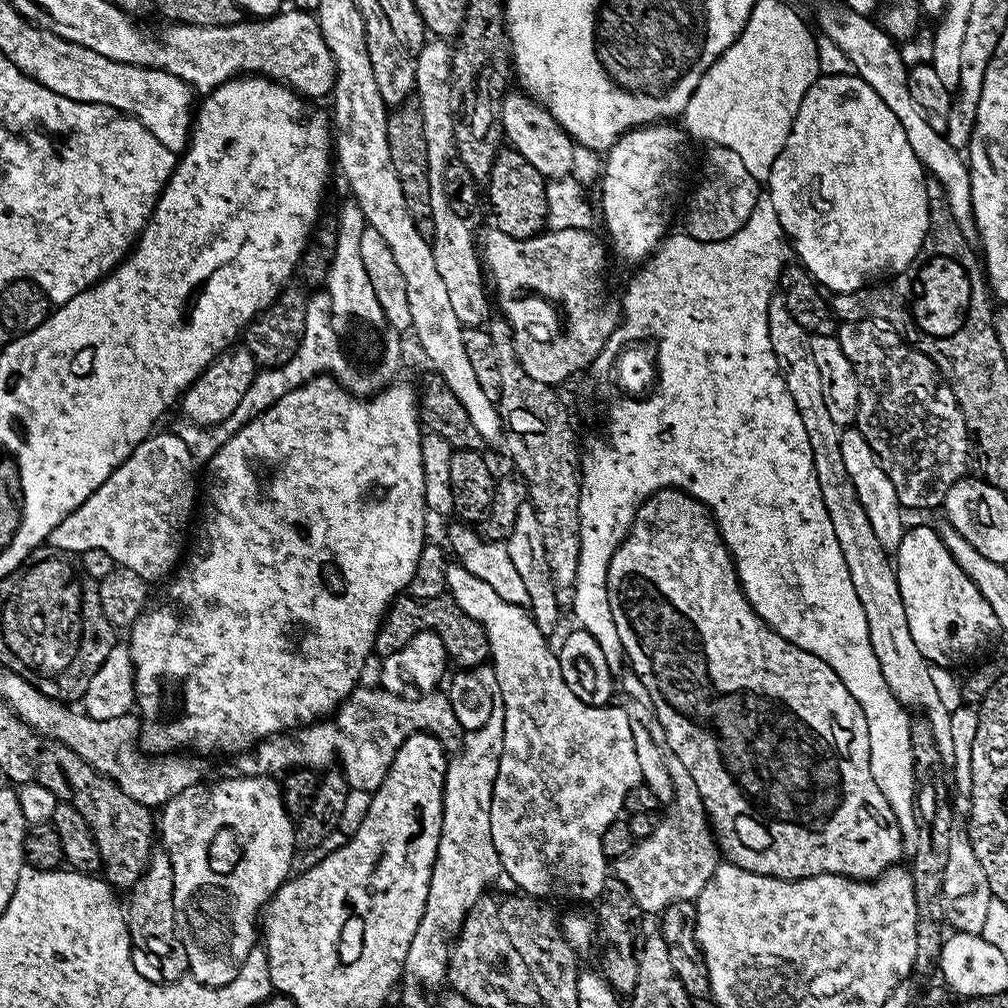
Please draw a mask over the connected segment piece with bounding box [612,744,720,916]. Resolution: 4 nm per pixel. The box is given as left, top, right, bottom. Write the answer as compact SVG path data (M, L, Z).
M666 744L659 747L666 766L674 807L667 810L651 834L635 841L624 856L613 861L612 874L626 884L641 913L656 916L677 901L695 901L720 863L707 812L694 778L678 754Z

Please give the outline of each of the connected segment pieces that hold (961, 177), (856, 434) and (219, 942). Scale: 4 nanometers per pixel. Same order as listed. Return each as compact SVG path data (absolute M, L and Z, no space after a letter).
M840 4L822 5L816 12L816 24L817 29L820 27L824 31L823 35L827 40L834 42L834 46L838 46L842 54L846 54L855 75L861 76L872 87L874 94L878 94L878 98L882 98L882 102L886 102L886 106L894 110L894 118L898 118L898 122L902 122L902 130L906 130L910 150L914 150L914 154L920 159L925 173L940 183L940 188L944 191L942 199L959 226L960 233L969 242L975 241L976 220L972 217L972 187L965 157L954 146L950 146L947 135L936 132L934 126L930 126L926 118L922 118L922 110L918 110L914 98L910 98L909 65L904 64L900 57L900 52L896 49L899 48L897 41L875 19L867 20L862 13L855 12L852 8L843 8Z
M855 426L845 427L839 433L838 439L842 466L846 466L846 474L850 474L850 482L854 486L858 502L862 502L862 510L866 510L866 518L870 518L870 530L874 530L874 535L885 552L895 553L904 537L906 523L904 524L903 518L900 517L902 509L898 502L898 494L894 490L894 482L886 478L886 470L882 470L874 450L870 450L870 442L862 438L862 434Z
M271 775L240 776L228 779L220 778L217 784L212 784L207 788L207 783L201 782L190 789L182 790L180 796L165 804L158 816L158 836L164 839L163 851L168 853L170 866L174 872L174 888L172 897L174 898L174 922L176 923L176 933L182 942L182 950L186 950L188 959L188 972L191 979L199 984L205 984L211 988L222 986L230 982L239 974L240 967L248 961L248 956L253 948L258 944L258 921L261 919L264 905L272 899L272 895L279 890L284 881L289 879L288 863L292 860L292 855L298 852L294 842L294 820L289 816L284 803L280 800L280 784Z

